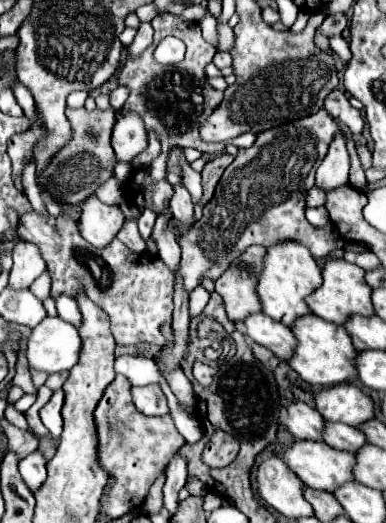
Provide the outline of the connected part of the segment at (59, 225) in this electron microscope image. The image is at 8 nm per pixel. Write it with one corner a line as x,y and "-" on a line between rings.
30,211
20,219
18,223
18,237
22,241
34,243
48,269
52,271
52,293
50,297
56,299
58,295
68,295
74,299
74,283
108,315
110,319
110,331
116,339
118,345
136,345
136,343
154,343
154,345
164,345
164,335
160,331
162,323
166,323
172,317
172,285
174,285
174,275
160,263
158,257
148,257
148,255
132,255
124,243
114,239
106,247
98,249
92,247
86,239
82,239
76,221
70,217
40,217
36,211

